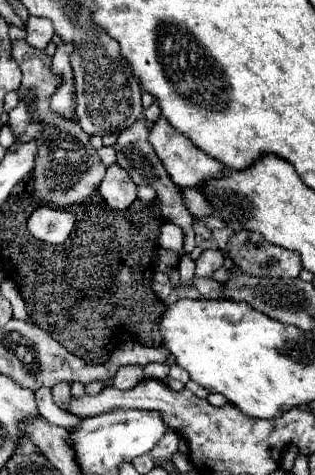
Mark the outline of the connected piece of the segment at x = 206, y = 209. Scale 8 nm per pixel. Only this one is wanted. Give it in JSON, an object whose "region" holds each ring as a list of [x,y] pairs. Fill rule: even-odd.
{"region":[[[181,189],[181,197],[183,197],[183,203],[185,203],[187,211],[193,215],[193,219],[201,221],[201,219],[213,215],[213,207],[209,205],[209,201],[199,191]]]}

